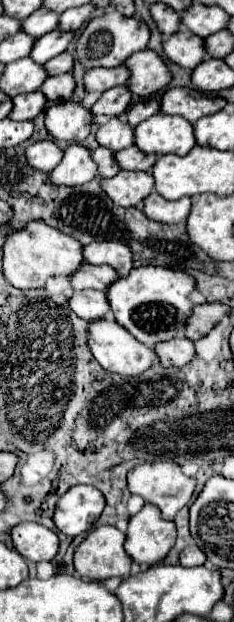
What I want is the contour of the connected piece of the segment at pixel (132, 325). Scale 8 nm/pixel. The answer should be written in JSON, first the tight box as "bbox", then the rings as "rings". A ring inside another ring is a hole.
{"bbox":[106,266,194,348],"rings":[[[140,266],[132,268],[126,278],[110,284],[106,298],[114,312],[114,318],[124,326],[136,340],[152,348],[158,342],[184,336],[186,320],[194,308],[188,294],[194,290],[194,280],[186,272],[162,268],[162,266]]]}

